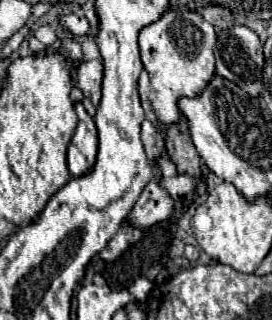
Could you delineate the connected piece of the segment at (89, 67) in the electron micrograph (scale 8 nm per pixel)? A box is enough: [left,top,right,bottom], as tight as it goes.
[77,60,103,106]

